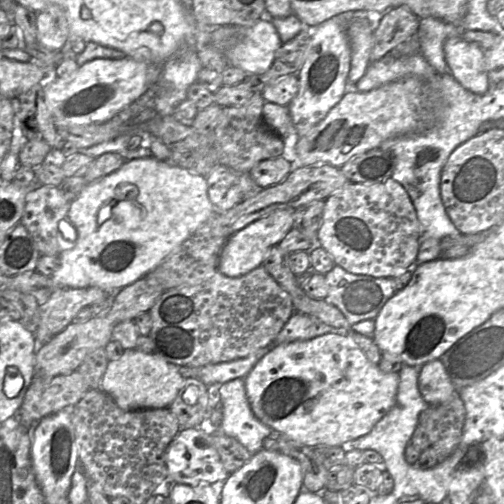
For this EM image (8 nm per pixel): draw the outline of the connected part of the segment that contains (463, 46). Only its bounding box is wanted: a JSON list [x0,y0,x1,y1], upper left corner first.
[443,36,490,94]

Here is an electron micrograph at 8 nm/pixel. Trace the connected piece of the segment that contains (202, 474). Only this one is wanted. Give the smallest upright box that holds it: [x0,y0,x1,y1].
[165,427,230,486]

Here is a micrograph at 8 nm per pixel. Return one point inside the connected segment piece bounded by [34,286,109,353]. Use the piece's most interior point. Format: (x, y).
(53, 315)

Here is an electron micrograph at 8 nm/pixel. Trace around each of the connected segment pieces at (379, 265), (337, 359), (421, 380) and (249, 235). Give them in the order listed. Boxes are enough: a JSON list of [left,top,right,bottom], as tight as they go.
[[317,178,421,278],[244,330,399,447],[418,359,458,406],[217,208,294,277]]

